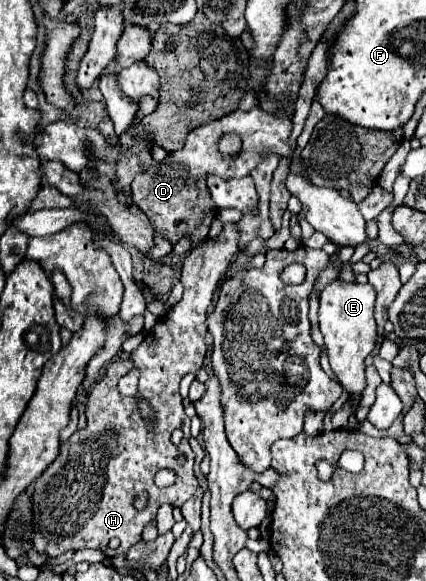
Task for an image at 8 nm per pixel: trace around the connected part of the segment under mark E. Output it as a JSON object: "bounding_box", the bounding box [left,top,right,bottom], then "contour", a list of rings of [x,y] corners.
{"bounding_box":[318,279,376,393],"contour":[[[342,279],[332,281],[320,295],[318,309],[318,325],[324,335],[324,343],[328,349],[328,359],[332,371],[338,375],[338,381],[350,393],[362,393],[366,387],[364,377],[364,359],[372,353],[376,345],[376,323],[374,323],[374,287],[346,283]]]}

